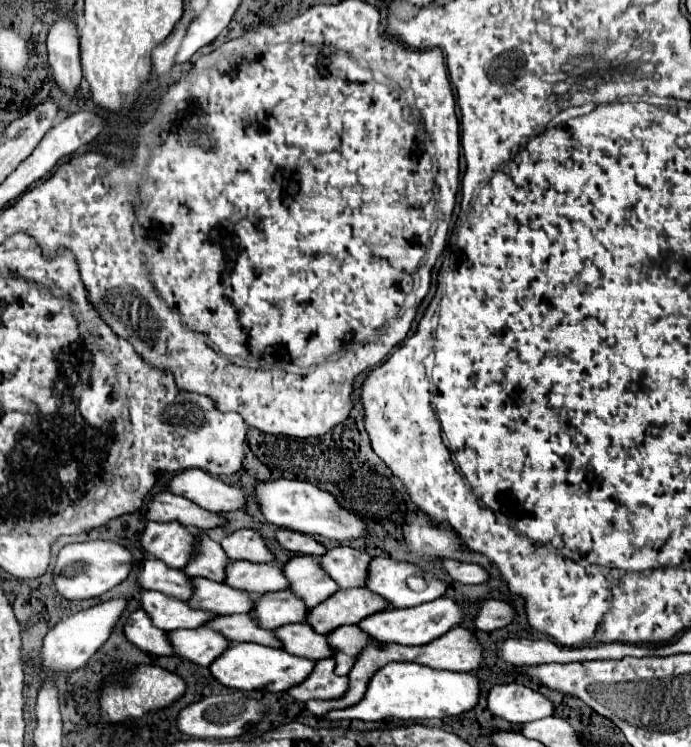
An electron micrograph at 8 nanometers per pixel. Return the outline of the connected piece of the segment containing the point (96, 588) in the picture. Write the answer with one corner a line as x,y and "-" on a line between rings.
93,540
93,542
79,542
67,544
61,548
57,556
57,564
53,568
55,588
67,600
83,600
83,598
97,598
109,592
113,586
121,584
129,572
133,570
133,554
111,540

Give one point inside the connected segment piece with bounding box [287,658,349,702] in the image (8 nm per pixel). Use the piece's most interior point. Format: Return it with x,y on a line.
324,684

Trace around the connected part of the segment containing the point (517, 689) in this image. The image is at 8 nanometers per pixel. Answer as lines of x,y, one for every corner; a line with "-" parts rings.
523,684
493,686
487,704
495,716
513,724
527,724
555,714
555,704
547,696

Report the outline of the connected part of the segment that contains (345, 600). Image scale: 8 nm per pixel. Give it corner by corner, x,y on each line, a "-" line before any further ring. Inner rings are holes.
367,588
339,590
329,598
329,602
323,602
323,606
315,606
311,610
307,624
315,626
315,632
319,634
331,634
339,626
359,624
361,620
387,608
389,602

